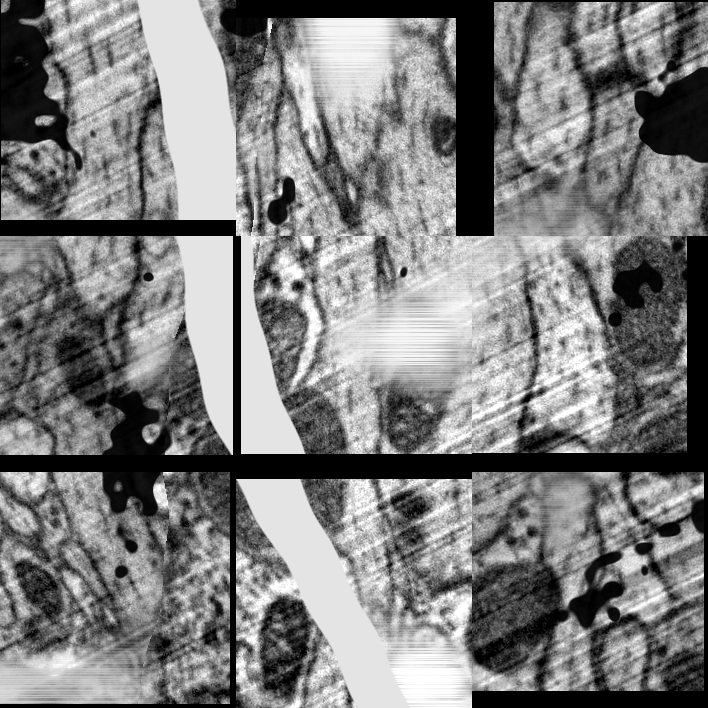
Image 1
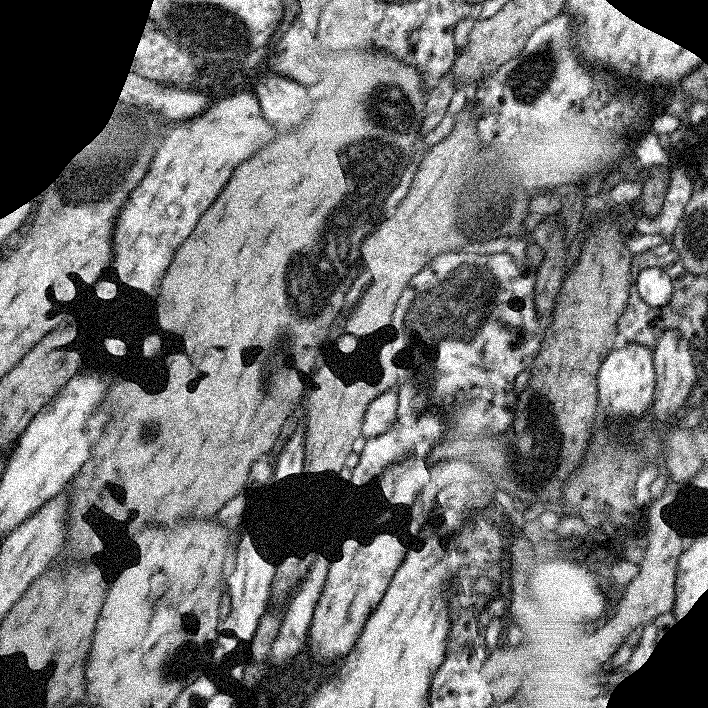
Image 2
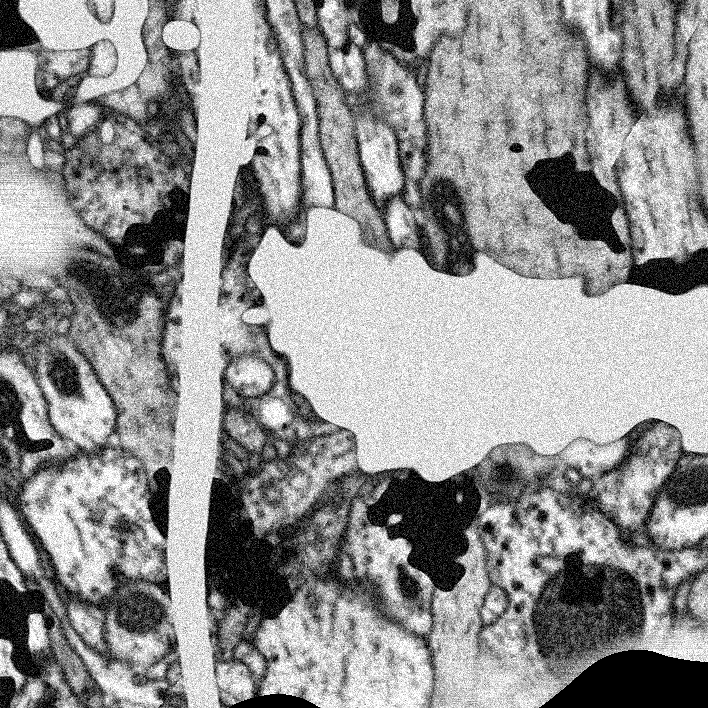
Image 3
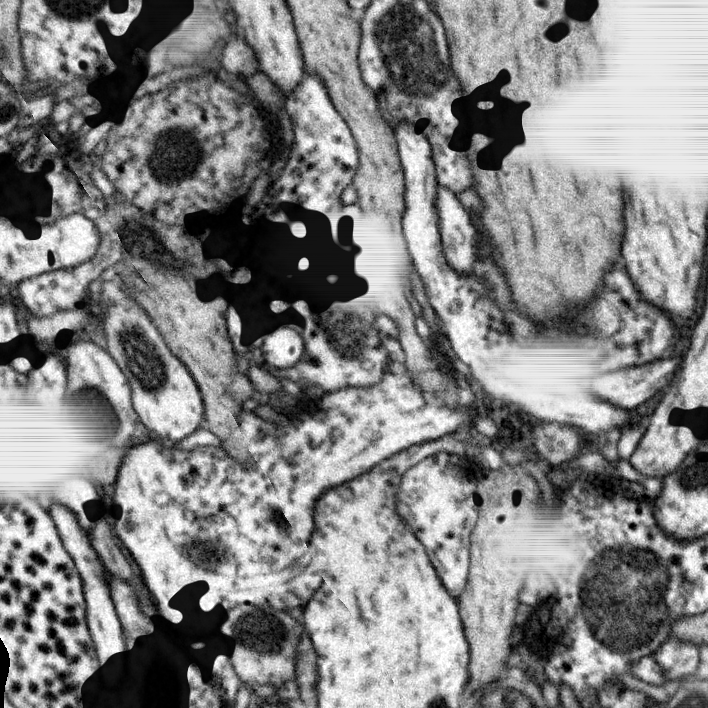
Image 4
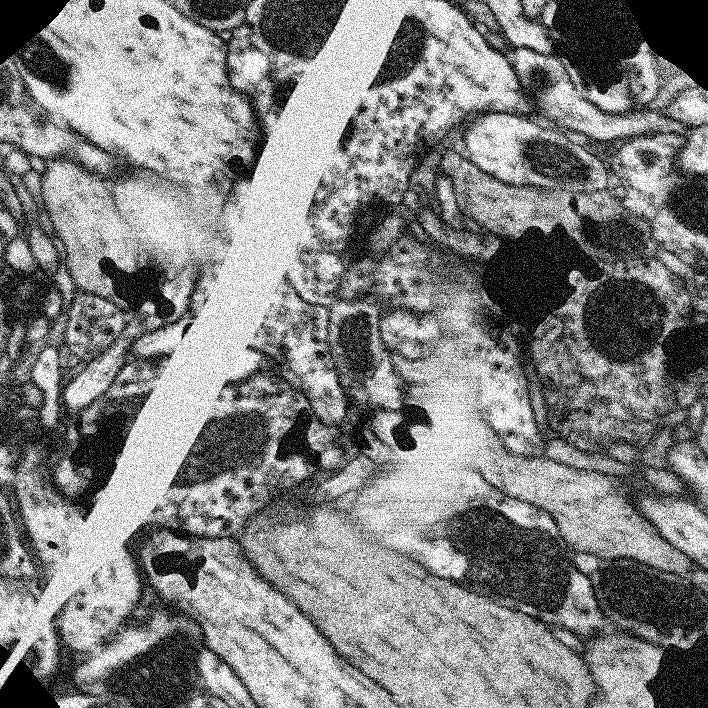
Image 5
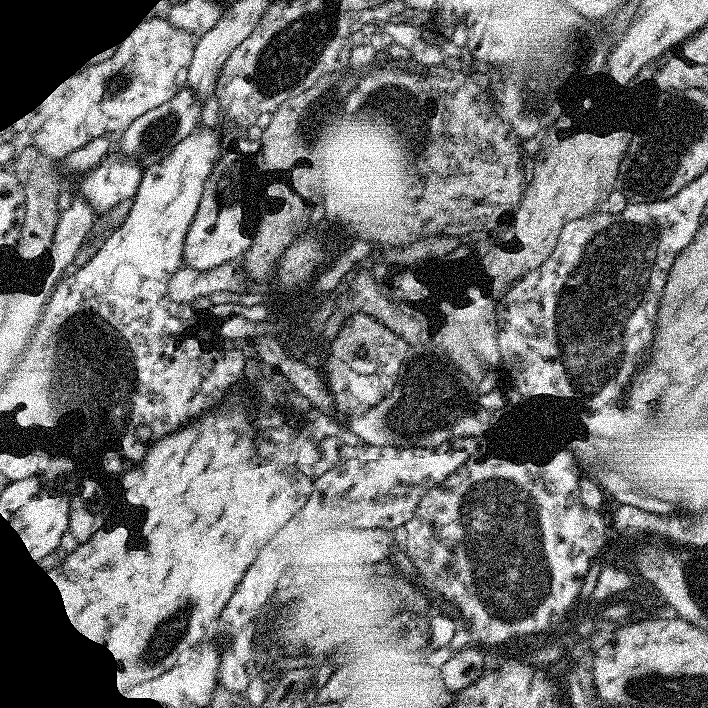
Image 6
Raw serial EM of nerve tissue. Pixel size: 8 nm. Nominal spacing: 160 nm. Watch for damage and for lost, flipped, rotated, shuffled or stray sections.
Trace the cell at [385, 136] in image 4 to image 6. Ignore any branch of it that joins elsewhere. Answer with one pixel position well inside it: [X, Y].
[578, 162]

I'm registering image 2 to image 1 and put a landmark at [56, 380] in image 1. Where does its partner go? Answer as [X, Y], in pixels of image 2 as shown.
[566, 403]

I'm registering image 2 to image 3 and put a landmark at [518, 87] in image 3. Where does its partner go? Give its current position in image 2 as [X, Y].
[123, 473]

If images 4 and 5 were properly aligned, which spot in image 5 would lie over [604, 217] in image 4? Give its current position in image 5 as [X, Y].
[240, 542]

